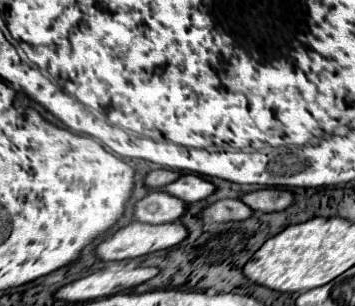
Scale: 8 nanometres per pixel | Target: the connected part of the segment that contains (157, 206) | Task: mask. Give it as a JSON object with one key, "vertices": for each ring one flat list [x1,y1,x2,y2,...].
{"vertices":[[153,192,135,204,133,218,137,222,145,222,145,224,175,222,177,218,181,218,185,208,187,208,187,204,177,202,175,198,171,198,163,192]]}

